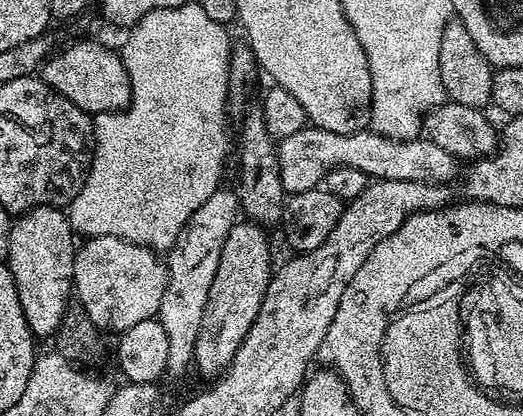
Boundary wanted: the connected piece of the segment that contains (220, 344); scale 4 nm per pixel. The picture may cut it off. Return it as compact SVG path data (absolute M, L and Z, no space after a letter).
M239 220L229 236L225 236L217 276L213 276L209 304L205 304L205 317L201 319L201 332L197 336L194 365L199 366L203 374L222 375L241 348L250 326L257 320L258 310L273 275L267 234L268 231L256 222Z

